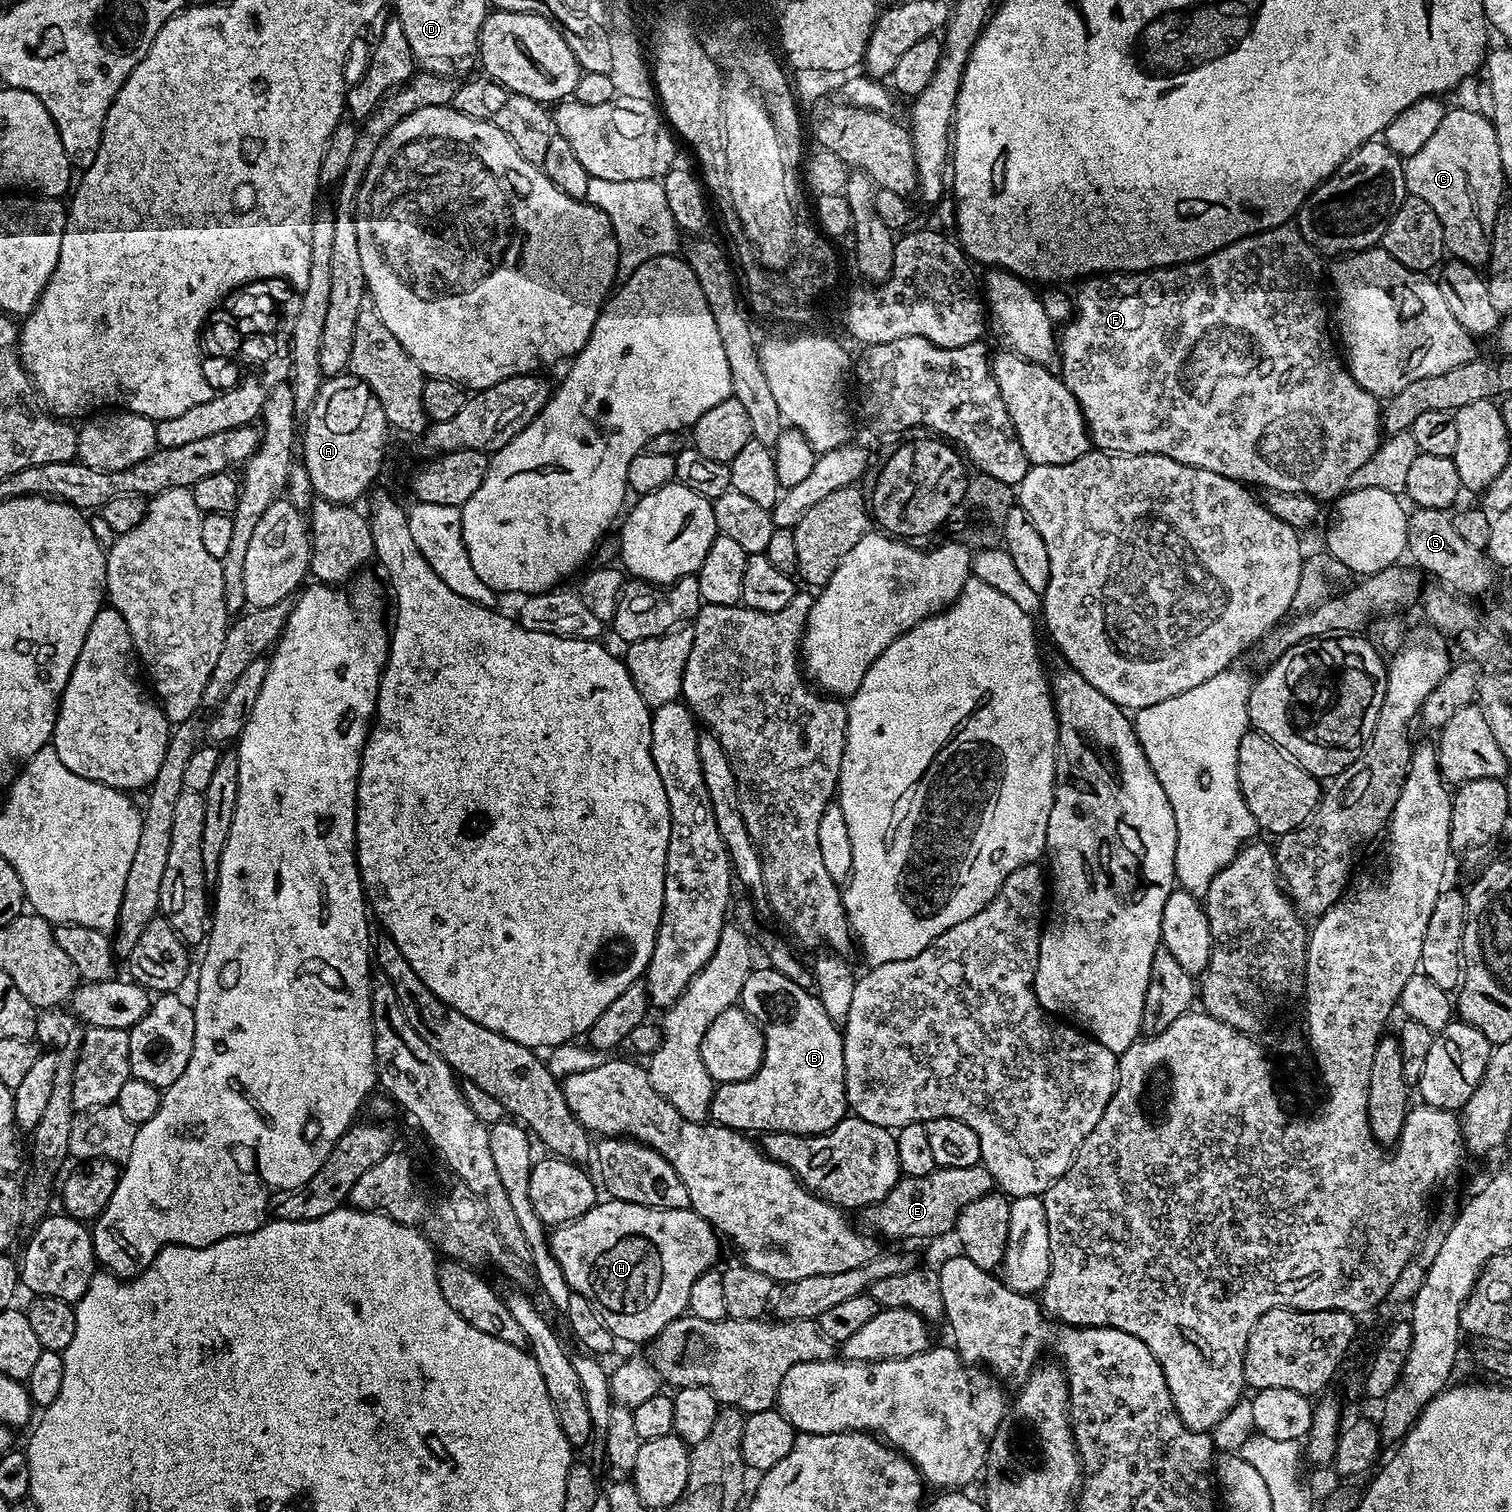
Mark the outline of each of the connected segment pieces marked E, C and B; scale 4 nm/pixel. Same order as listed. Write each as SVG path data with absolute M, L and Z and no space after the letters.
M983 1163L974 1166L954 1166L953 1168L936 1167L930 1174L922 1174L920 1178L901 1175L900 1181L876 1204L869 1204L863 1209L862 1216L877 1237L888 1240L928 1240L931 1236L944 1236L955 1229L958 1214L962 1214L962 1206L968 1206L977 1198L993 1191L994 1185L990 1170L986 1170Z
M1449 107L1444 113L1438 130L1426 141L1426 146L1418 150L1418 154L1407 157L1403 161L1404 186L1407 195L1422 198L1434 214L1438 214L1438 222L1442 222L1445 249L1455 259L1473 266L1484 266L1488 263L1492 231L1496 216L1502 210L1500 195L1506 191L1502 158L1498 158L1498 138L1494 134L1494 126L1487 115L1475 112L1472 108Z
M771 966L763 967L753 967L751 974L746 978L746 986L742 986L742 994L740 995L738 1004L739 1007L743 1008L755 1020L757 1026L760 1027L760 1033L764 1035L764 1060L761 1062L758 1071L750 1078L746 1078L742 1082L730 1082L729 1084L719 1085L713 1091L710 1116L715 1123L727 1128L733 1128L735 1132L745 1134L789 1132L790 1134L798 1134L799 1136L817 1136L823 1132L828 1132L834 1126L838 1126L838 1122L844 1119L846 1113L849 1111L848 1095L844 1089L844 1037L841 1029L838 1027L837 1021L832 1020L830 1014L826 1014L826 1009L823 1008L822 1002L817 998L815 991L790 982L790 978L786 978L786 974L778 974L778 970L774 970Z

